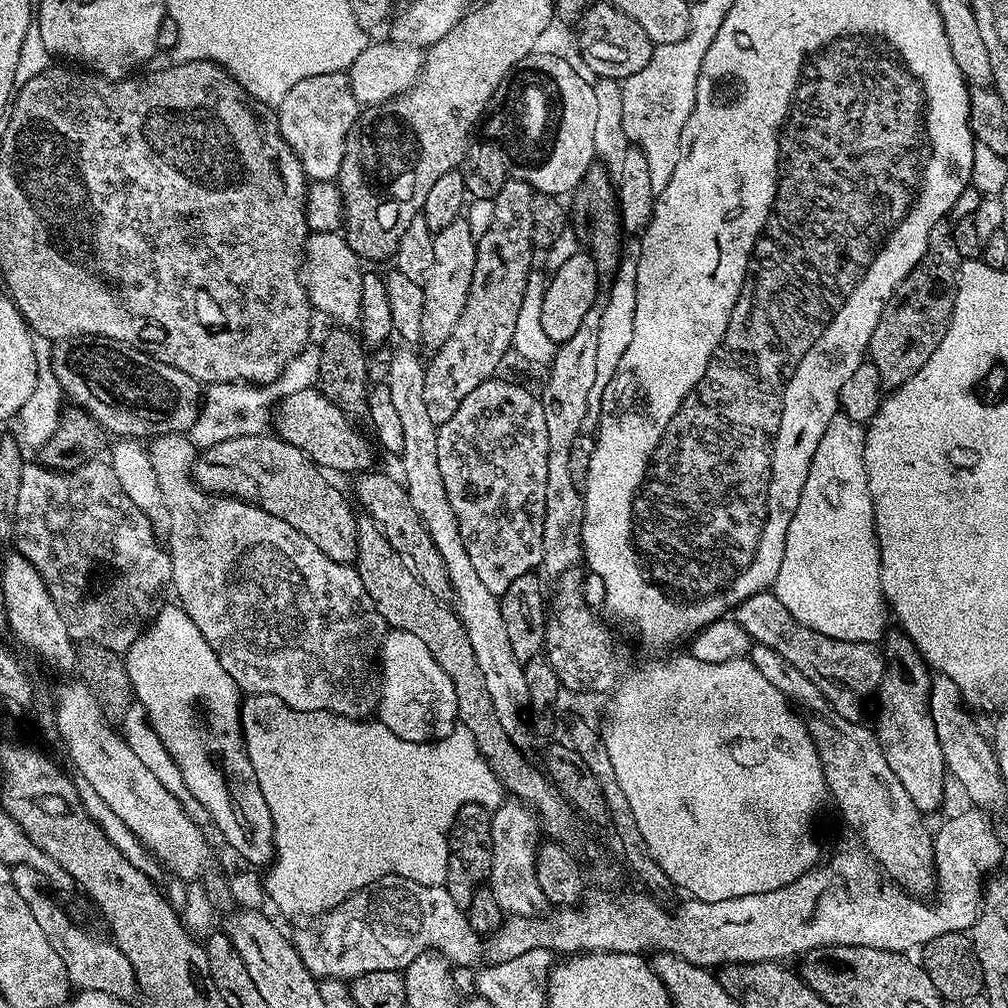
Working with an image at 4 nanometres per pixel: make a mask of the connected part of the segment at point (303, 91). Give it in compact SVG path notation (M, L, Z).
M344 72L318 74L314 78L302 78L286 98L275 109L280 133L285 142L294 150L298 162L302 162L302 170L309 181L336 180L340 175L342 154L346 150L346 138L350 134L350 126L354 126L358 115L358 105L350 90L350 82Z

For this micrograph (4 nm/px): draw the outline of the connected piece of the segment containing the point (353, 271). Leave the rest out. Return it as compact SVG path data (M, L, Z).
M312 232L304 243L302 279L308 289L308 300L319 315L321 312L336 320L332 322L349 330L360 323L364 273L360 257L340 232Z

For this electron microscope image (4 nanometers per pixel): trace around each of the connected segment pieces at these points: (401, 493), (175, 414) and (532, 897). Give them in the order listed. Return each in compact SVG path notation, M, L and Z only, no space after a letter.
M369 470L359 473L356 480L356 496L364 506L363 511L372 517L382 534L386 534L386 540L394 550L412 568L426 590L441 598L447 597L452 590L450 574L446 574L446 562L442 562L442 554L438 554L438 546L434 546L434 538L426 530L418 510L414 510L414 502L410 502L410 494L399 479L387 476L384 472Z
M75 336L69 340L57 340L52 345L52 369L54 370L54 378L58 378L58 386L60 391L64 393L69 401L73 400L77 409L86 411L101 424L105 432L116 438L155 438L164 436L166 433L179 432L187 433L193 426L195 420L200 414L202 385L194 378L190 378L190 374L186 374L182 370L178 370L174 366L170 366L166 362L158 362L158 358L154 358L150 353L138 350L134 346L130 346L126 342L118 342L114 338L102 338L101 336Z
M515 798L505 801L505 804L497 803L492 812L492 869L486 884L492 888L504 914L535 917L539 913L536 911L546 904L536 873L536 849L542 843L542 823L527 804Z

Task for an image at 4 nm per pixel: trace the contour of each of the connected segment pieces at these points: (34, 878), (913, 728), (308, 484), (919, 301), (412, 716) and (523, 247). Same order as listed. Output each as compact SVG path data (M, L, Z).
M25 864L11 865L11 870L14 878L14 890L18 890L18 894L26 901L26 906L30 906L30 914L34 914L38 926L42 926L42 930L46 933L46 938L50 938L50 946L54 946L54 950L58 950L58 958L62 958L68 971L69 985L82 992L101 992L121 998L135 997L138 992L136 975L130 966L130 958L126 958L126 954L122 954L119 946L111 939L103 940L100 936L91 936L86 929L79 928L64 913L63 906L55 904L44 893L45 885L42 883L39 872Z
M889 631L882 644L886 667L874 697L877 704L874 731L891 779L900 783L899 791L908 796L917 810L929 814L943 802L946 781L942 746L928 709L933 673L911 637L895 631Z
M275 434L230 438L203 449L192 474L201 488L213 494L235 496L274 514L274 518L282 518L282 522L306 534L326 558L339 564L355 561L357 513L352 513L347 498L298 446L290 446Z
M947 219L939 220L930 230L930 238L926 246L926 254L910 270L910 274L896 288L896 293L886 302L882 310L882 318L878 326L874 326L874 334L869 344L870 362L878 366L881 383L890 390L900 387L914 376L926 364L942 338L945 337L949 322L952 320L954 298L956 297L956 278L960 275L962 261L958 254L958 246L954 246L952 224Z
M405 628L385 631L378 660L382 665L378 672L378 719L381 724L387 726L394 734L398 734L398 738L406 738L410 742L420 744L443 738L457 727L458 698L454 694L454 682L446 678L446 670L438 666L434 654L426 650L426 642L422 642L418 634L410 634Z
M510 178L502 186L502 190L491 201L490 215L483 225L484 233L479 233L474 258L474 274L470 278L470 294L466 294L466 306L462 306L462 314L458 314L458 322L454 322L454 330L450 330L450 338L442 342L440 348L431 353L432 361L427 361L422 382L422 399L426 401L426 410L430 414L430 422L437 426L450 422L454 418L454 410L462 406L462 401L482 382L493 379L504 360L504 355L512 348L514 326L518 326L518 310L522 310L522 298L526 294L528 277L533 275L532 227L534 217L530 215L530 202L533 189L524 180Z

